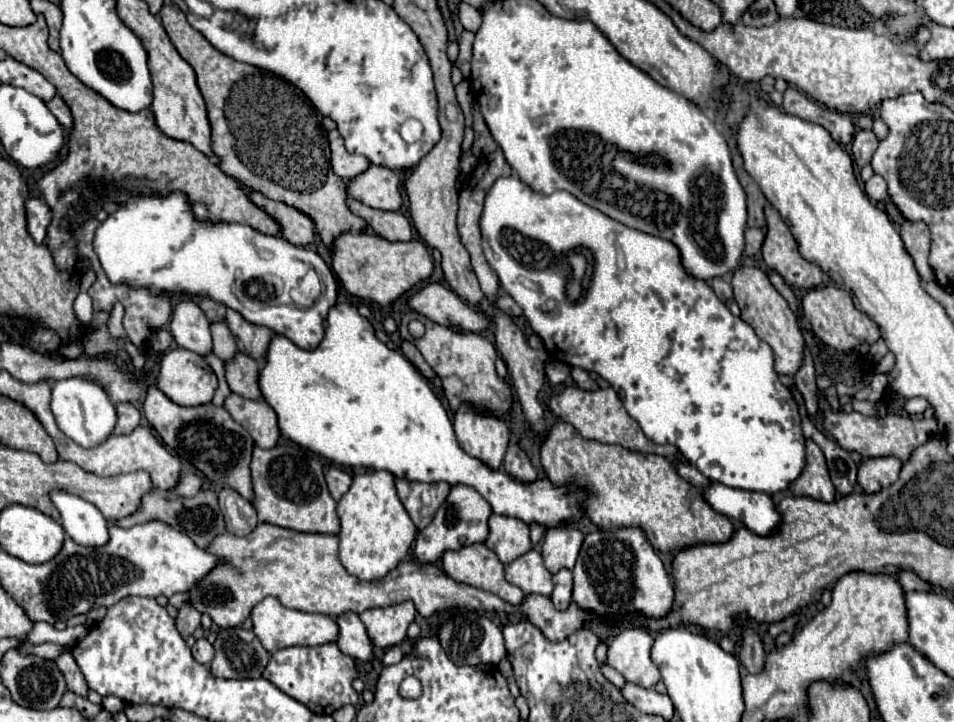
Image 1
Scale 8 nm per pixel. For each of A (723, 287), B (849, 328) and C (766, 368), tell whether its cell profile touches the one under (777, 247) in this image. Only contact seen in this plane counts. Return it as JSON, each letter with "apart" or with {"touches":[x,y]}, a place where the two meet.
{"A":"apart","B":{"touches":[815,287]},"C":"apart"}

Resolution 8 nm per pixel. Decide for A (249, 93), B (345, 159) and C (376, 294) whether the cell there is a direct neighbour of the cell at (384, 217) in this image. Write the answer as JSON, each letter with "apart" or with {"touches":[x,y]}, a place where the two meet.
{"A":{"touches":[357,215]},"B":"apart","C":{"touches":[388,239]}}

